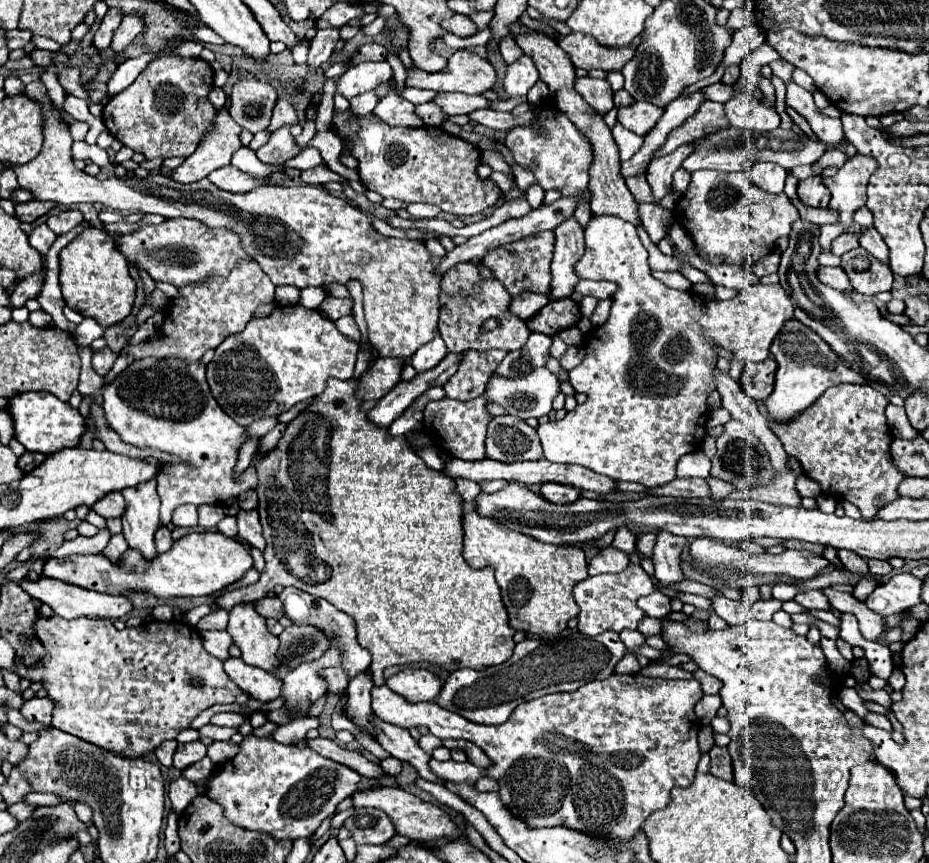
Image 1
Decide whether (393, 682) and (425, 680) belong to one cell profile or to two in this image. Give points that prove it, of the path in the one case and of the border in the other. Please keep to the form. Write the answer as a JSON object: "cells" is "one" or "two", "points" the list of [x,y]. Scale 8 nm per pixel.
{"cells":"one","points":[[413,682]]}

